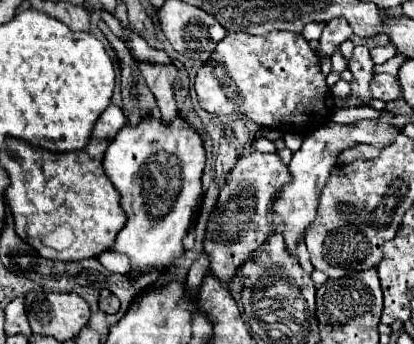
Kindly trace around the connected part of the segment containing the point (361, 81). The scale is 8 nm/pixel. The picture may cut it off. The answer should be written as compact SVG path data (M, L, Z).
M355 46L351 62L349 62L349 70L353 74L353 82L351 84L351 94L357 96L363 106L371 104L371 92L369 92L369 82L373 78L373 60L369 56L369 48L367 46Z

